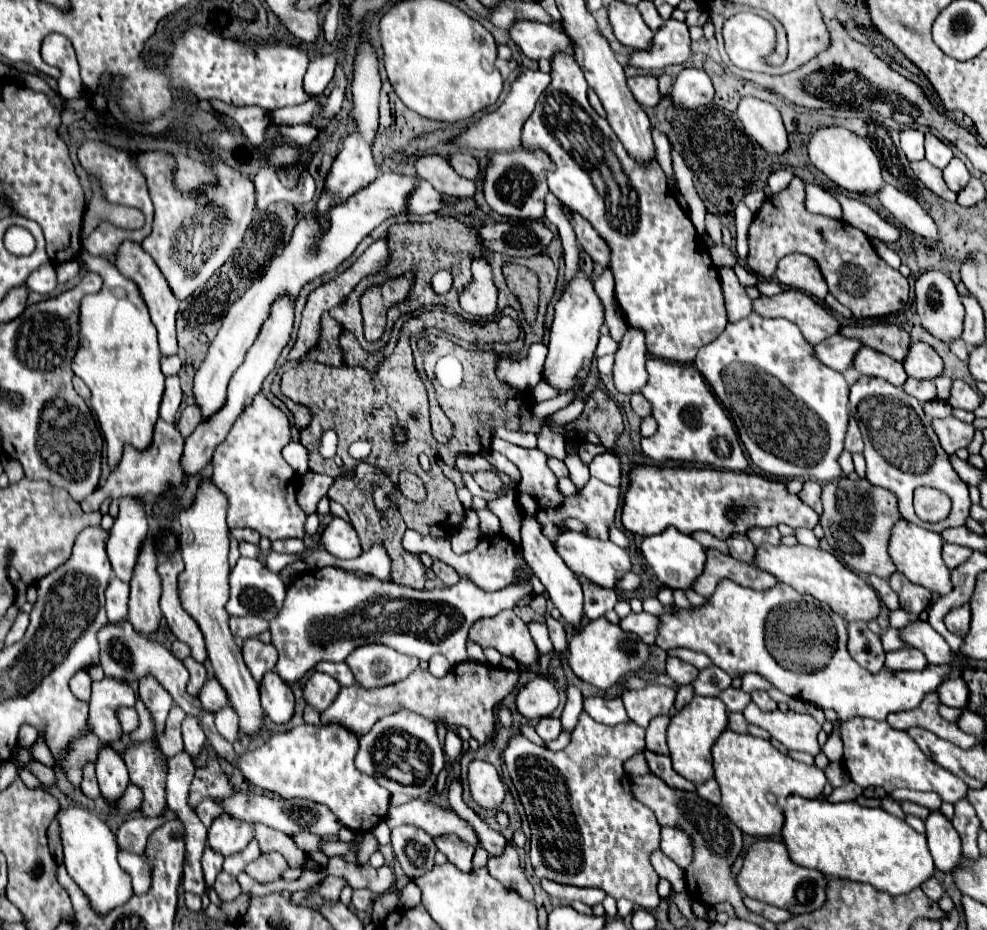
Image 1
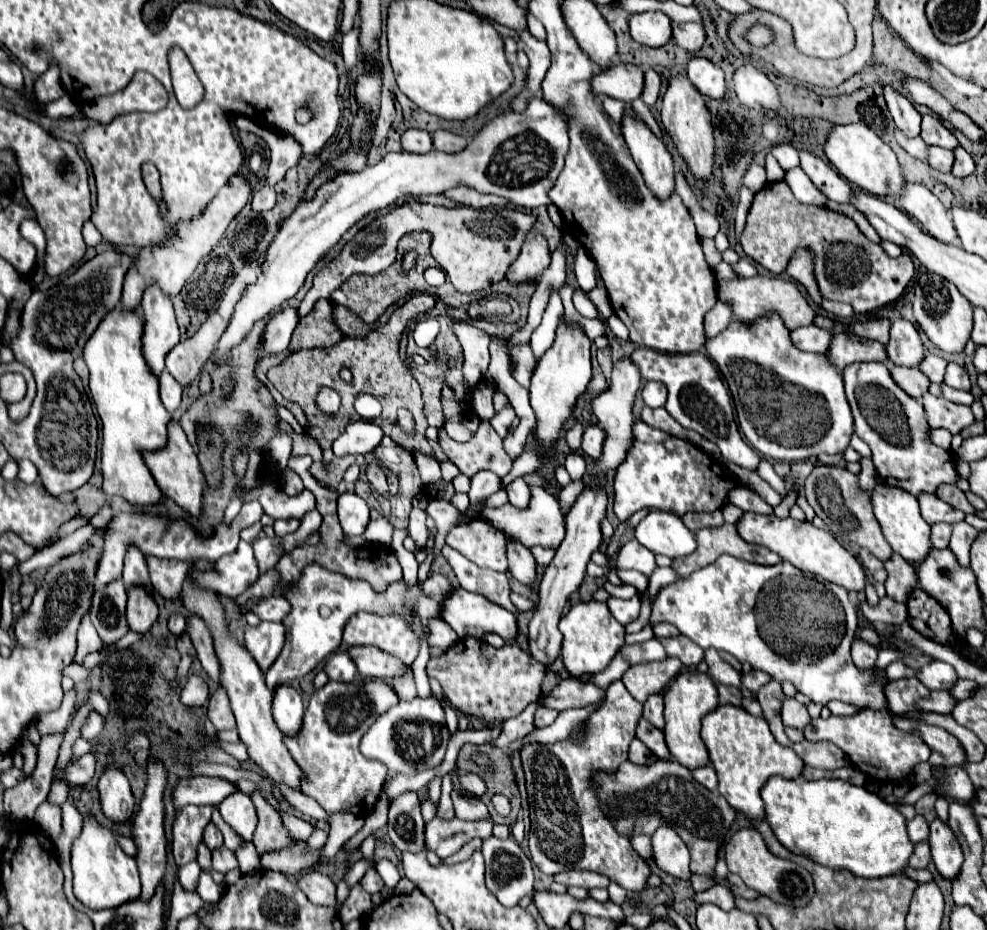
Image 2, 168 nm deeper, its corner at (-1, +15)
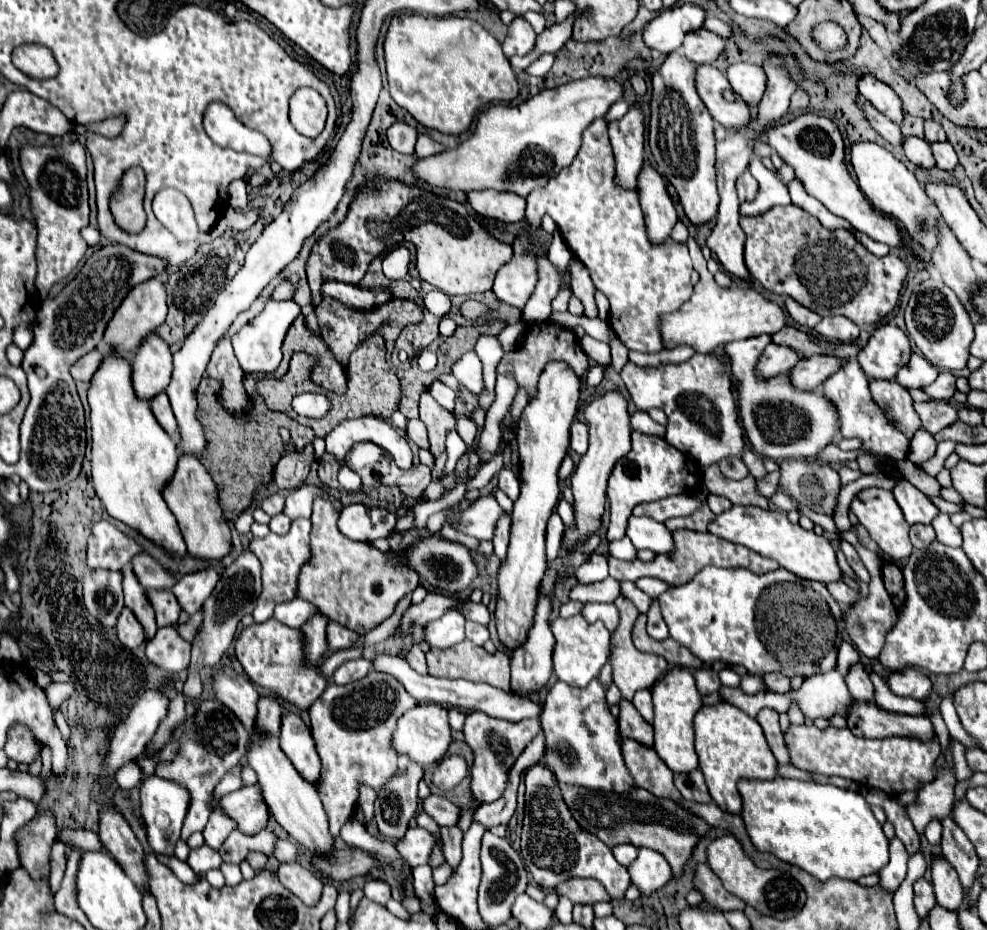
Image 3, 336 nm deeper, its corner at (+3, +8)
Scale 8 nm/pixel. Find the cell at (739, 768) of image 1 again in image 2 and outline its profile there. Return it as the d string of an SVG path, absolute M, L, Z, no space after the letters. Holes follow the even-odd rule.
M720 705L716 711L708 713L702 719L702 739L718 773L722 797L726 797L726 801L736 811L744 813L750 819L764 819L764 801L760 797L760 791L772 775L800 777L804 769L804 761L796 757L790 747L782 747L780 743L776 743L768 729L768 723L760 717L750 715L742 707Z

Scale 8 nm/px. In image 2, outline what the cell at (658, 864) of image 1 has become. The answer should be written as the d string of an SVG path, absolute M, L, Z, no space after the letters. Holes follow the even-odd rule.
M634 835L630 841L634 849L638 851L638 855L642 855L646 861L652 859L652 837L650 835Z

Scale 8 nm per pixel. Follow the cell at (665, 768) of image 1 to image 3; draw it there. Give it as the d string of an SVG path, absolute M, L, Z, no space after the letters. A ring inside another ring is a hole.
M620 700L620 716L618 716L618 724L620 724L620 734L632 740L638 740L640 744L650 744L654 742L652 736L652 726L642 720L642 716L638 714L638 710L632 706L632 702L628 700Z

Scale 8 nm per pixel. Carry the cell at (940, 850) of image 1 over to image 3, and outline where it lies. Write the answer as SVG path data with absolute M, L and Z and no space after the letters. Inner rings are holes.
M942 858L932 860L932 886L934 886L936 900L942 908L952 912L962 908L964 888L958 876L954 876L954 868L950 868L950 864L946 864L946 860Z

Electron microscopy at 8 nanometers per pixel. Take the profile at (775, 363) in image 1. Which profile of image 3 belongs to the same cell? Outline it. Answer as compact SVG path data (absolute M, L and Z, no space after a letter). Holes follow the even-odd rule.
M762 334L758 338L746 338L738 342L730 342L726 346L726 358L730 362L732 374L740 380L738 388L738 404L740 404L740 420L746 430L746 436L752 448L766 458L782 462L786 458L808 458L826 448L838 430L838 418L834 406L822 396L812 392L790 392L786 384L778 384L782 376L774 380L766 380L758 384L754 380L754 360L762 354L762 348L770 344L770 336Z

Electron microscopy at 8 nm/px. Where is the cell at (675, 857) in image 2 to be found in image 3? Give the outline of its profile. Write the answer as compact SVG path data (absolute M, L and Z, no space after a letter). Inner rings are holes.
M640 848L636 860L628 866L628 874L642 896L652 896L672 878L672 868L662 854L650 848Z

